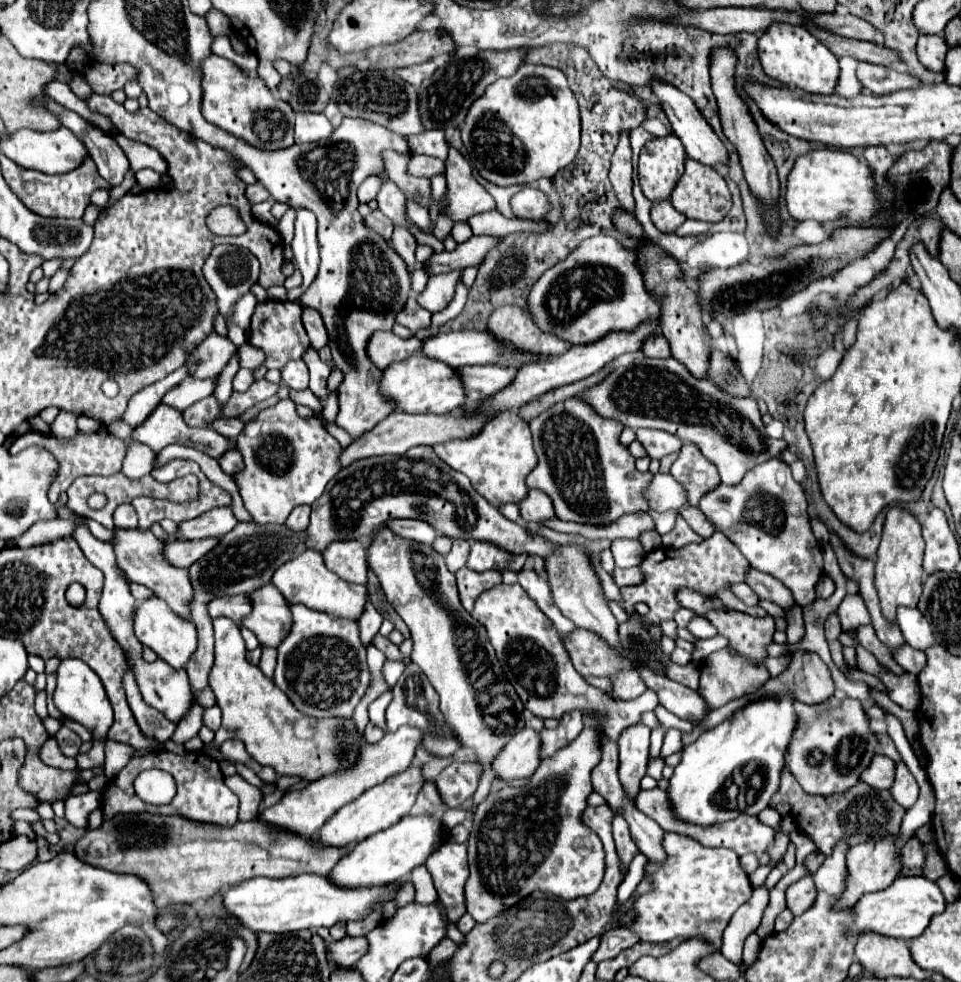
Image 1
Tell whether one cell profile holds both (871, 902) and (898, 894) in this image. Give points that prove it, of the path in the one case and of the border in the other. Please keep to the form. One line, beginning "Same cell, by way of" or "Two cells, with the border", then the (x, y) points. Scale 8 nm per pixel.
Same cell, by way of (885, 896)

